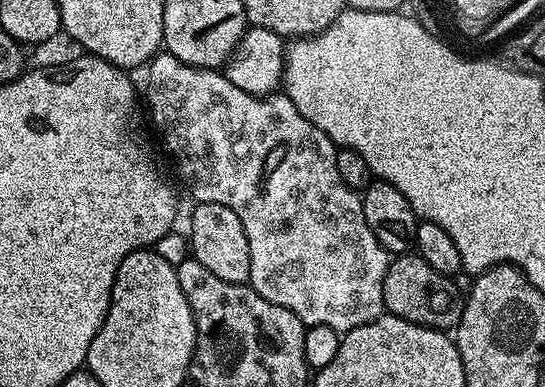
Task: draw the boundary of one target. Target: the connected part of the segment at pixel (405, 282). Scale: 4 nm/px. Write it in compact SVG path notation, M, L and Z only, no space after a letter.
M395 255L384 274L385 311L425 328L457 329L462 317L464 296L461 291L458 293L454 283L451 277L432 270L432 266L428 266L420 255Z

